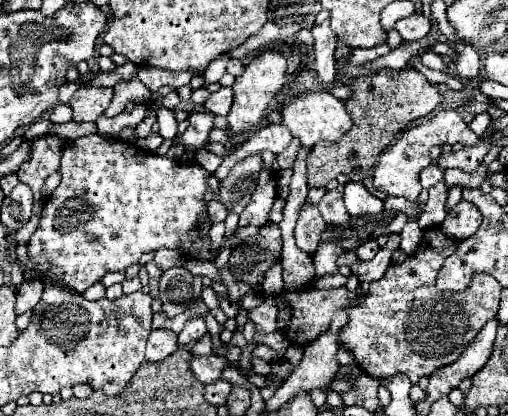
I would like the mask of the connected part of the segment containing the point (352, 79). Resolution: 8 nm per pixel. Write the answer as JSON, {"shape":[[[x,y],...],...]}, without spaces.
{"shape":[[[338,42],[336,64],[338,80],[352,88],[350,98],[344,102],[346,112],[352,116],[352,128],[338,140],[320,140],[308,154],[308,186],[324,188],[338,174],[346,174],[350,180],[364,180],[376,166],[380,154],[392,146],[398,134],[414,120],[428,118],[442,108],[442,92],[438,86],[430,84],[424,74],[414,68],[390,70],[380,68],[366,72],[362,64],[348,64],[352,48],[346,42]]]}

